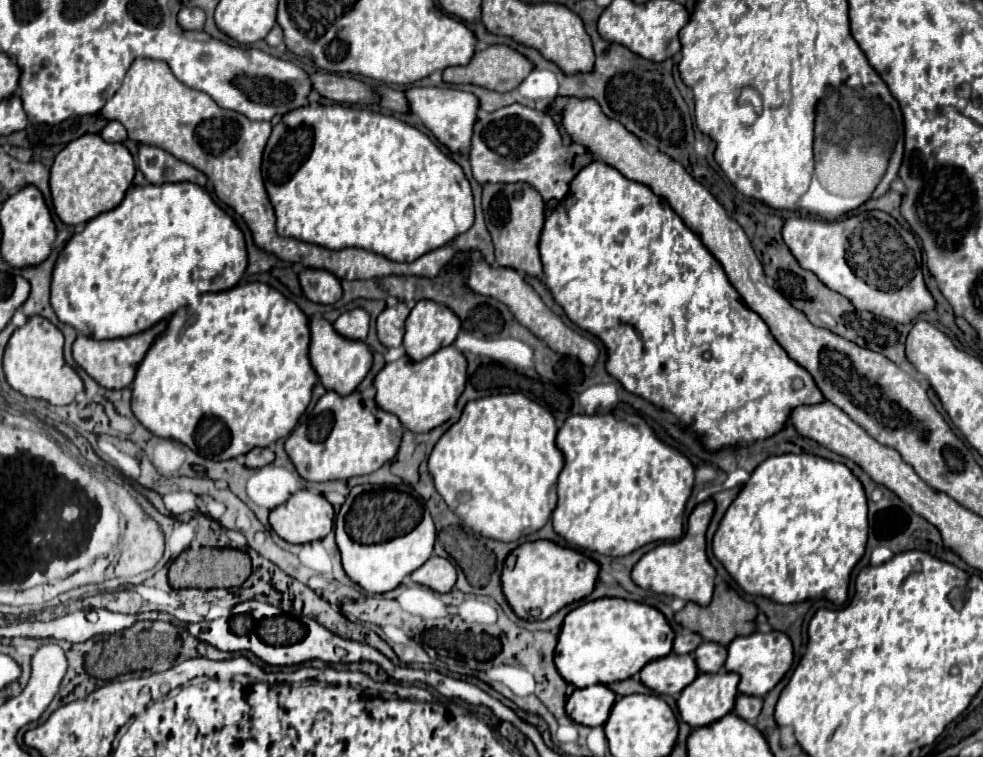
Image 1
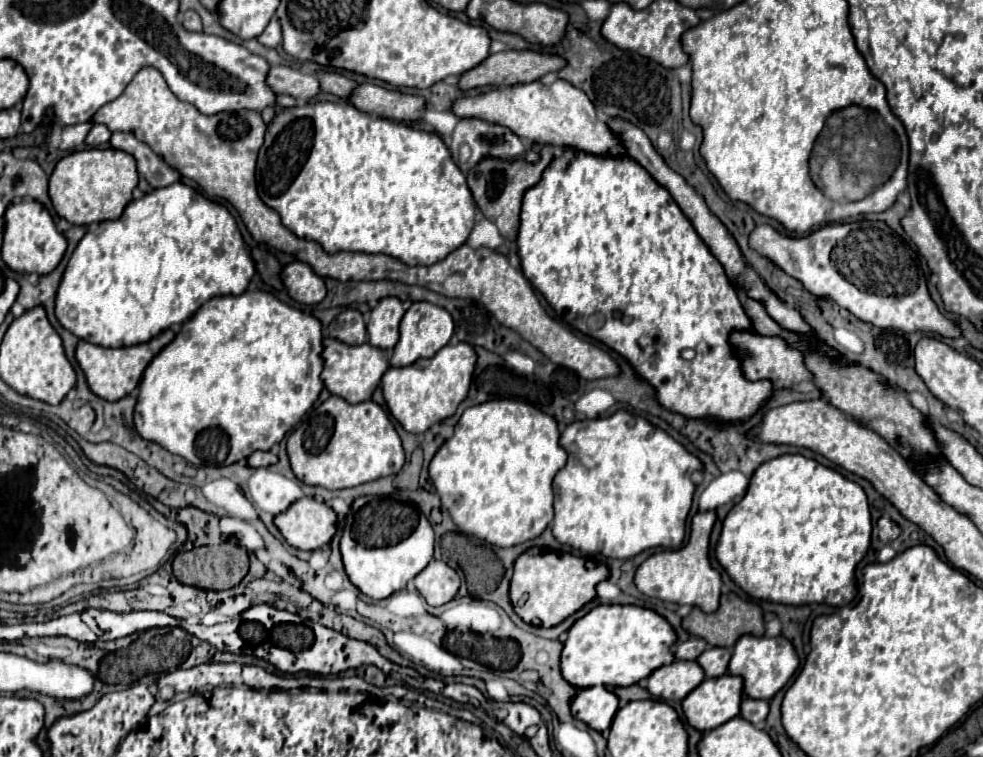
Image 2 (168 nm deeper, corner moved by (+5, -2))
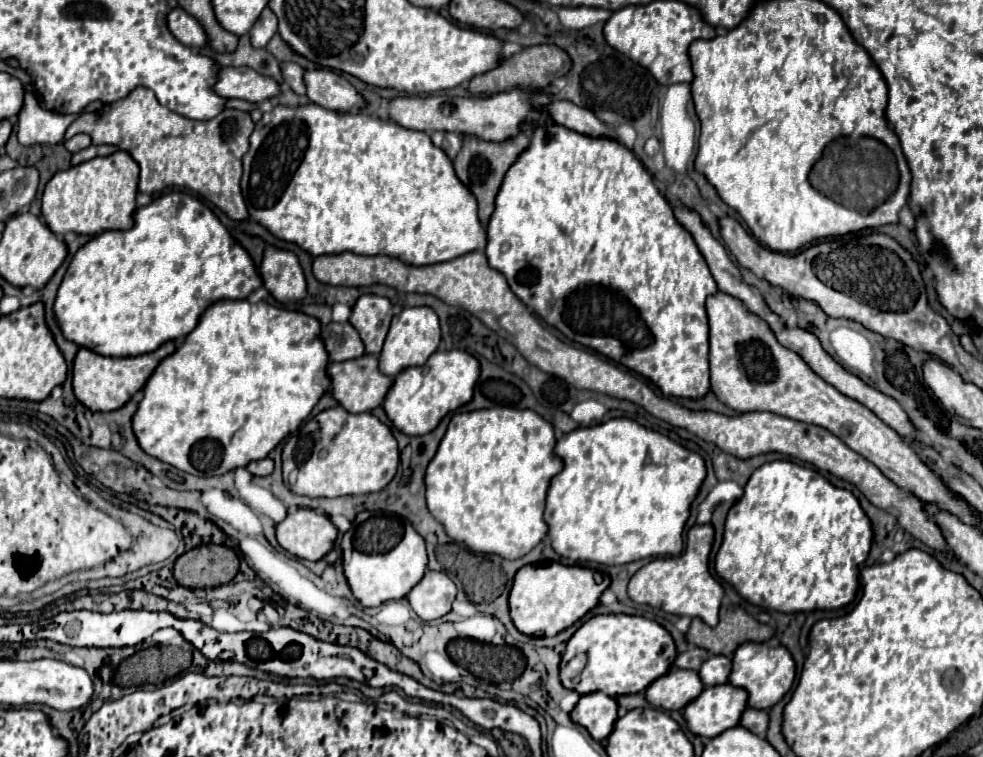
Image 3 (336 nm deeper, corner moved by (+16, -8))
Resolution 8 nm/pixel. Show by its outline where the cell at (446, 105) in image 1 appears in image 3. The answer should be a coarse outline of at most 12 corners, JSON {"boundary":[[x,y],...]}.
{"boundary":[[304,69],[308,99],[346,113],[364,107],[358,91],[328,69]]}

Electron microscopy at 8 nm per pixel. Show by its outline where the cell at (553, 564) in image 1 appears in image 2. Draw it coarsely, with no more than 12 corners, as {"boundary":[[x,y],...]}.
{"boundary":[[521,553],[515,613],[553,627],[595,597],[607,565],[571,553]]}

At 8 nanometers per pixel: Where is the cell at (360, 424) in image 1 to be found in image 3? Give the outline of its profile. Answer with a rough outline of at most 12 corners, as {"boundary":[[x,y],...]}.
{"boundary":[[336,405],[282,451],[306,497],[366,495],[396,475],[396,437]]}

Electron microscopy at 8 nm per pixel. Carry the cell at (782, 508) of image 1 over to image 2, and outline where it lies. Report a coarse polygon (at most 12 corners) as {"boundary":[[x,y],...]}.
{"boundary":[[803,455],[755,469],[719,565],[751,597],[847,605],[865,491]]}

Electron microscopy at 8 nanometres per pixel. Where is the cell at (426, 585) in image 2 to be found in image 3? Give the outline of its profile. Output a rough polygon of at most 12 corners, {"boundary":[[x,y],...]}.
{"boundary":[[426,571],[408,593],[422,621],[452,609],[458,589],[446,573]]}

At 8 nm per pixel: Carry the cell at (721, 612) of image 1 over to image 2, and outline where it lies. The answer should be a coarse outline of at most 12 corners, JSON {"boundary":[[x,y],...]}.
{"boundary":[[721,595],[715,613],[693,609],[683,619],[689,635],[731,649],[763,635],[757,603]]}

